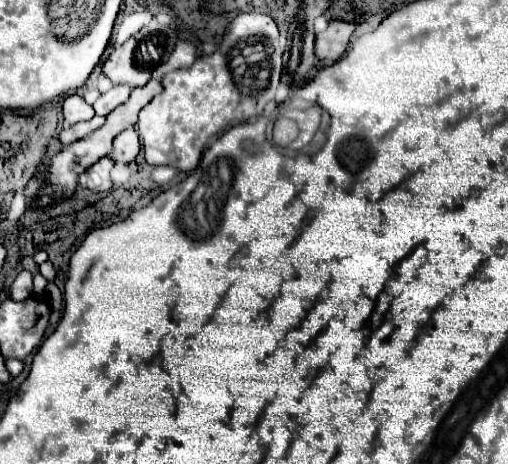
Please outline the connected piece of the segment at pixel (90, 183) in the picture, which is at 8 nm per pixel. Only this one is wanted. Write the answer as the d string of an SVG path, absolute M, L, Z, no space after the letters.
M102 157L98 163L94 163L92 167L88 167L82 175L80 175L80 185L82 187L88 187L96 193L100 191L108 191L112 187L110 183L110 171L114 167L114 159L110 157Z

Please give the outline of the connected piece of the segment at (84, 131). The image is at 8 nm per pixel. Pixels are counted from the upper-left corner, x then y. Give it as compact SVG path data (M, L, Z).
M92 117L90 121L82 121L82 123L76 123L76 125L66 127L66 129L60 133L58 139L62 141L64 147L66 147L66 145L72 145L74 141L78 141L78 139L90 135L92 131L96 131L96 129L102 127L104 123L106 123L106 117Z

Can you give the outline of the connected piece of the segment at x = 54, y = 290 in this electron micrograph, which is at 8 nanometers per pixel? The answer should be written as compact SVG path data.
M48 283L46 289L44 289L44 293L46 293L46 297L48 297L50 307L52 307L54 311L60 311L60 309L62 309L62 293L60 293L60 289L58 289L54 283Z

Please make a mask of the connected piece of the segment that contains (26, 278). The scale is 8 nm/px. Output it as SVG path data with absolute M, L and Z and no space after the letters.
M20 271L20 275L10 287L10 297L14 301L24 301L28 295L32 295L32 275L30 271Z

